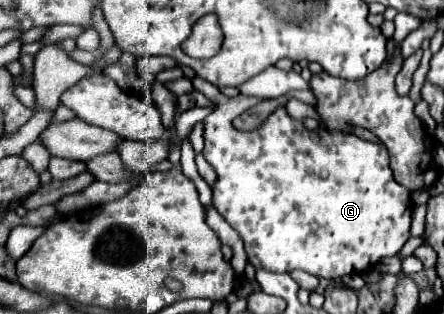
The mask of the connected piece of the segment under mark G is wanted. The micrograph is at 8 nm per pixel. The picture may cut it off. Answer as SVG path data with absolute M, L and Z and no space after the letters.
M195 77L192 80L193 87L201 93L207 95L209 101L213 103L219 103L219 107L205 119L205 149L203 149L203 155L205 159L213 165L213 169L217 171L217 181L211 185L211 191L213 191L213 207L225 217L225 221L243 237L245 241L245 251L247 251L247 257L249 261L259 269L259 267L265 267L269 271L295 271L295 269L303 269L315 277L325 277L327 281L339 281L343 275L351 275L353 271L355 273L365 273L369 271L371 267L375 267L381 259L385 257L393 257L401 251L401 247L405 245L405 241L409 239L409 229L411 229L411 213L413 213L413 203L411 203L411 193L401 187L399 183L395 183L393 179L393 171L389 167L389 155L385 151L383 145L379 143L369 143L365 139L359 139L359 137L353 137L353 135L341 135L341 133L329 133L325 129L319 129L319 131L307 131L303 127L303 123L299 121L293 121L285 109L281 107L281 111L275 111L273 115L269 115L269 123L265 123L265 127L249 132L237 131L232 125L232 120L241 115L241 111L253 107L253 103L257 103L259 97L245 97L245 95L237 95L233 99L227 99L225 95L219 93L219 89L209 83L209 81L203 81L200 77Z

